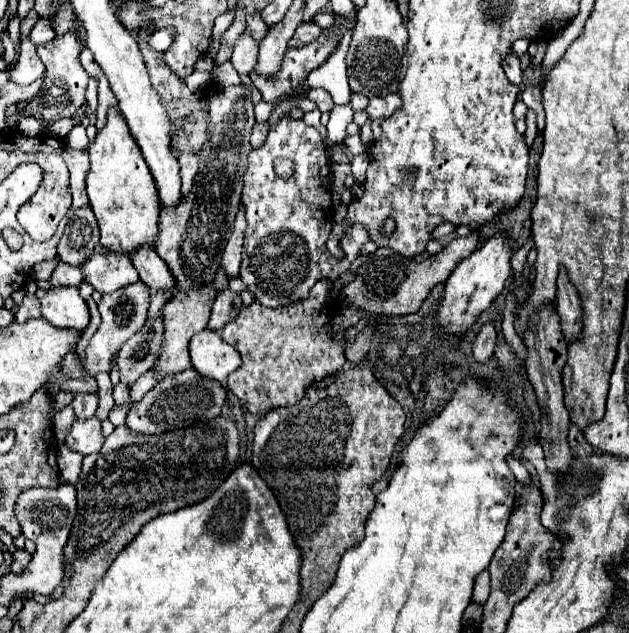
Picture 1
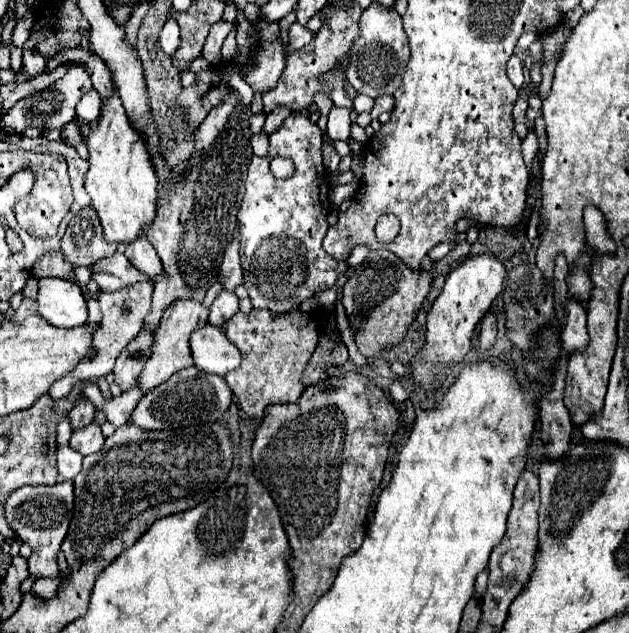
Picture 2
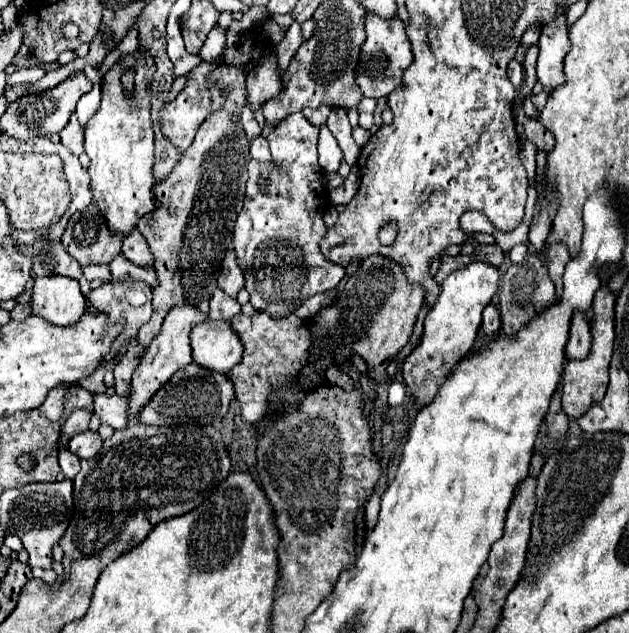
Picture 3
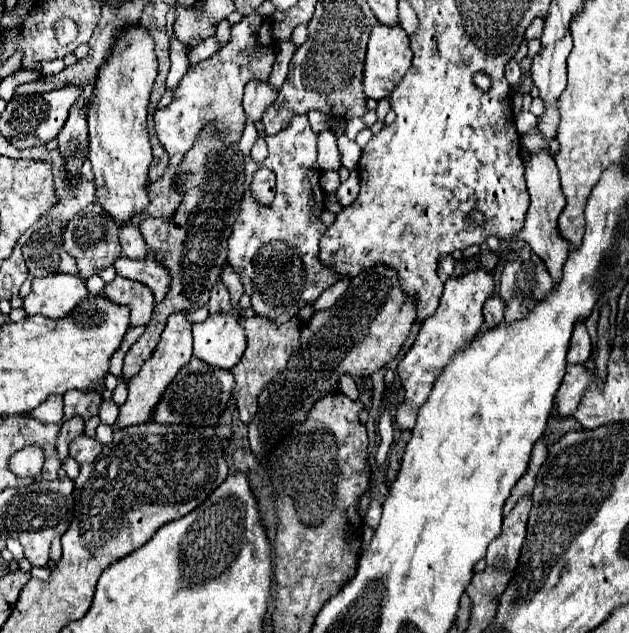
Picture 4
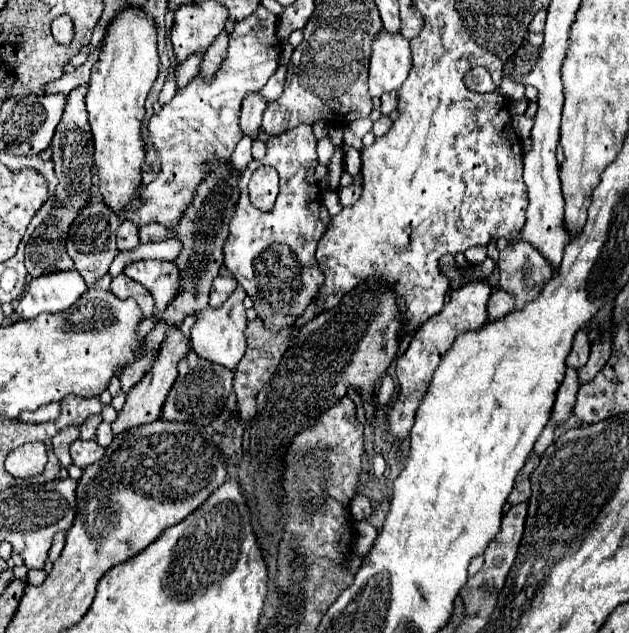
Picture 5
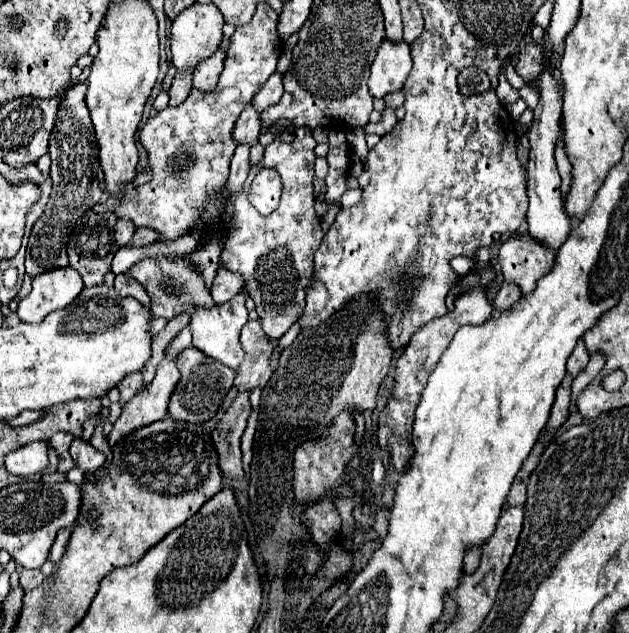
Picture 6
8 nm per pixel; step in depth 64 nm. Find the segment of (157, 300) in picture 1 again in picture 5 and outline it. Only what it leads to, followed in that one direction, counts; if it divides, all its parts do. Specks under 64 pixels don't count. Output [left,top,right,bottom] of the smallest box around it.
[120,162,240,392]

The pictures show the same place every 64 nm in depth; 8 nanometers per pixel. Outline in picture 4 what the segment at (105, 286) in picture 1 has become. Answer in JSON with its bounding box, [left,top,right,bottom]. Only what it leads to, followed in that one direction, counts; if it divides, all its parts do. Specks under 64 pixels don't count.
[114,258,168,300]

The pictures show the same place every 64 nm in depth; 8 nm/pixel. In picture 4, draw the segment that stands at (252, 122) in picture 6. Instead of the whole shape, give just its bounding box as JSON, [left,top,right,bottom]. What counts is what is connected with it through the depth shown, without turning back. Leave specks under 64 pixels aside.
[244,80,278,122]

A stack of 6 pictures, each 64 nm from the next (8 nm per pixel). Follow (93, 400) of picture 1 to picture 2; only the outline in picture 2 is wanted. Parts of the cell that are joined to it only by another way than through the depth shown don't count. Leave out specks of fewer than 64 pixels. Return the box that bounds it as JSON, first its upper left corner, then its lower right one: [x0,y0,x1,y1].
[70,398,94,428]

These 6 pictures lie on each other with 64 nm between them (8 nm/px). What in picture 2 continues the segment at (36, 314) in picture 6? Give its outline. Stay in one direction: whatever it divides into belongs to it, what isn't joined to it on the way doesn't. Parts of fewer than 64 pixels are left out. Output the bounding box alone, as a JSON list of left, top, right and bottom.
[38,278,88,328]

